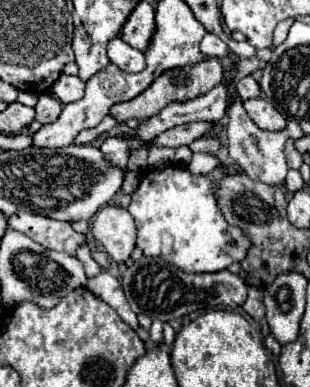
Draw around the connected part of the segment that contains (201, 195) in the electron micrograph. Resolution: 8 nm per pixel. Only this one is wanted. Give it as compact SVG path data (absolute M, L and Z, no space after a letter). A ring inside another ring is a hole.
M169 166L163 170L151 170L149 174L143 176L139 188L131 194L131 204L129 212L135 218L139 238L137 246L143 250L145 256L159 256L165 262L175 264L181 270L187 272L219 272L225 270L233 262L241 262L249 250L249 238L243 234L241 228L231 226L225 222L221 210L217 208L215 202L215 186L225 174L221 168L215 168L209 174L203 176L193 176L185 166Z

